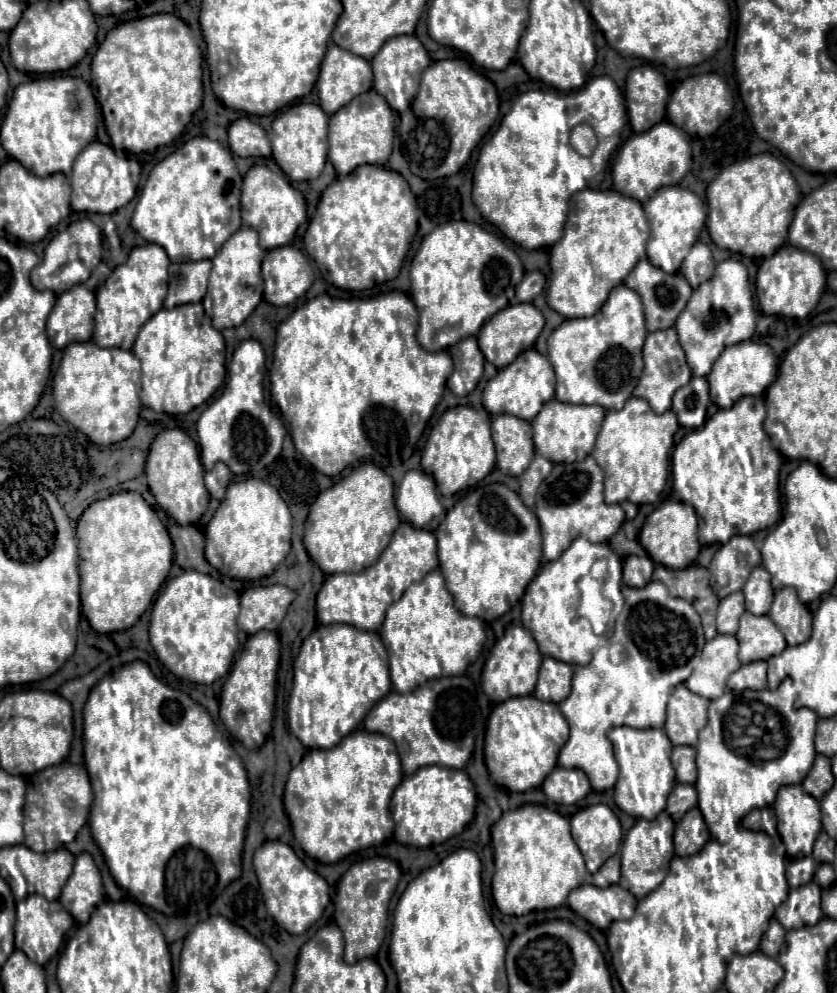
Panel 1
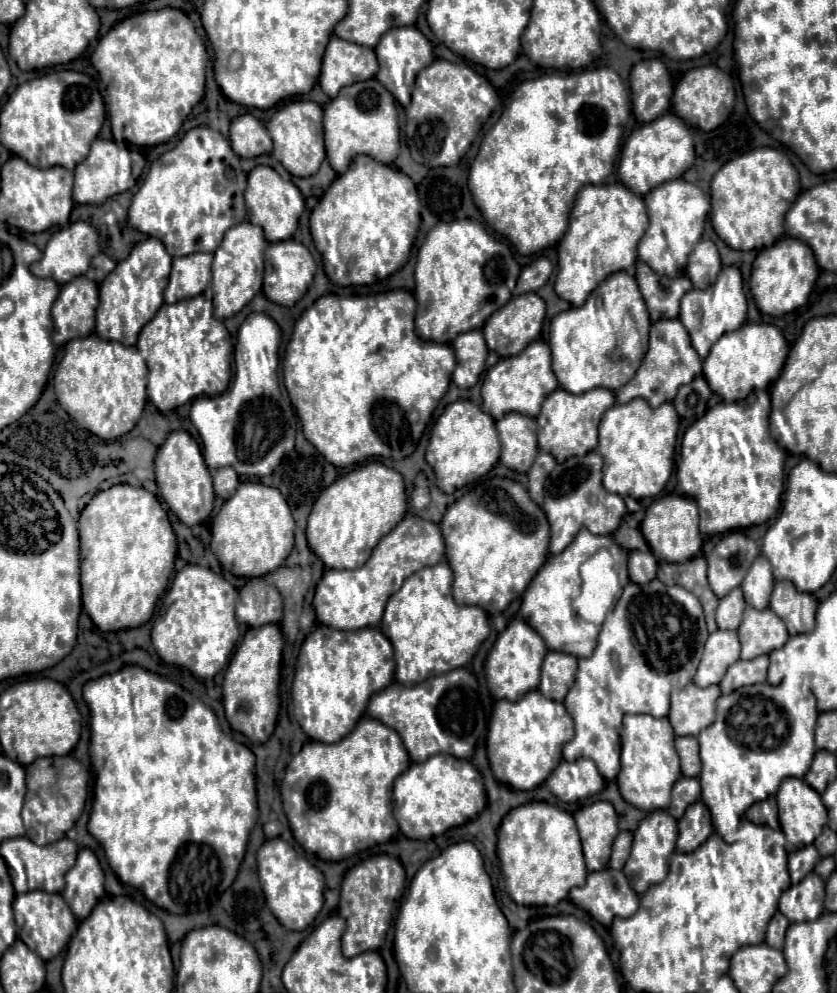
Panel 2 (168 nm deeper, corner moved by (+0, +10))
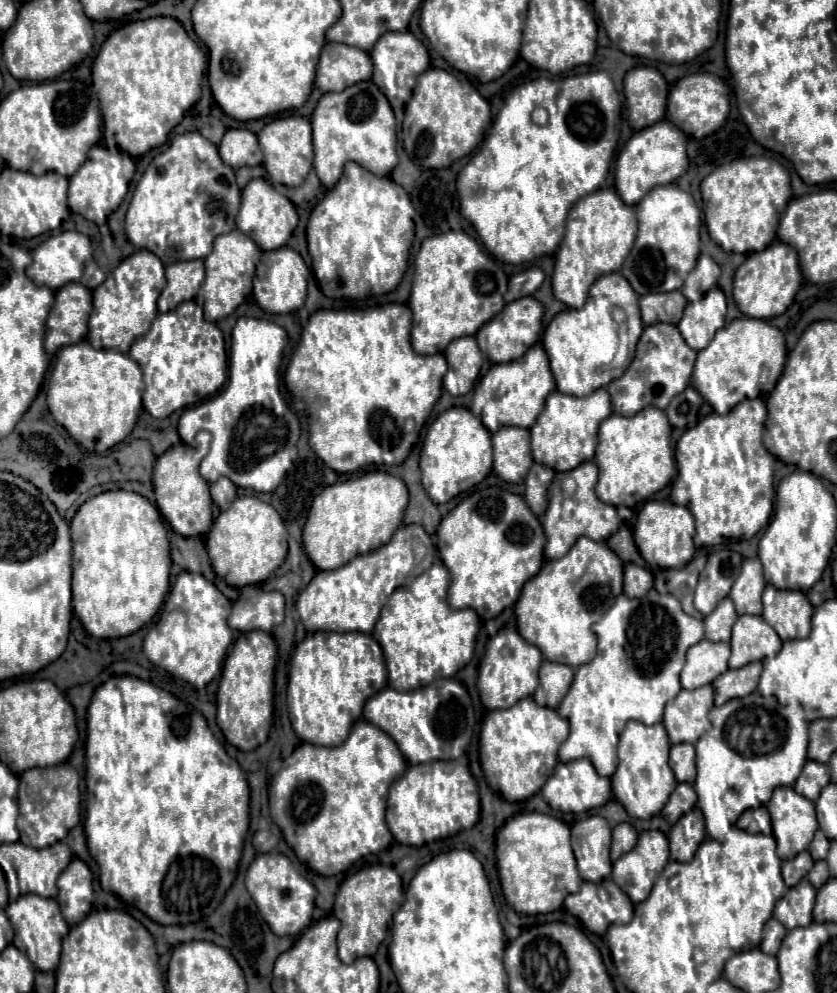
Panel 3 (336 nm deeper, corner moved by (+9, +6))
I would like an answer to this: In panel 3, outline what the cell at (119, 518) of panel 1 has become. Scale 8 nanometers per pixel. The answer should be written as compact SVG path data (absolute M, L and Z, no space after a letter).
M126 490L102 492L84 502L70 524L72 532L72 608L94 638L122 638L148 624L170 588L170 542L164 520L144 496Z

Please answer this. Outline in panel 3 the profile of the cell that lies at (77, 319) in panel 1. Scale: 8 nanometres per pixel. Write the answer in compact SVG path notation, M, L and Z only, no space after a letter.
M80 282L66 284L56 292L56 302L46 320L44 348L54 354L58 348L76 344L88 334L88 316L92 312L92 292Z

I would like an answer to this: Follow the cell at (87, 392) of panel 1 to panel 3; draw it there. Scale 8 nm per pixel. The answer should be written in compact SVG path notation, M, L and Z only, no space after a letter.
M82 340L58 350L50 374L48 408L58 424L88 452L104 452L122 442L134 428L142 410L142 372L126 354L96 350Z

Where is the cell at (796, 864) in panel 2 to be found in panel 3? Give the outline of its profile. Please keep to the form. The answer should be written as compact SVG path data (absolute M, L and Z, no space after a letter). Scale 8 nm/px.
M800 852L796 858L782 862L782 874L784 874L786 886L796 886L812 866L814 866L814 860L810 858L808 852Z

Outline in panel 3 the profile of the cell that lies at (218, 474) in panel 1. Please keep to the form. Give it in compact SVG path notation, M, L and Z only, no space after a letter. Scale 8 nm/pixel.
M220 478L216 484L210 484L210 494L212 500L222 508L228 510L228 506L234 502L238 488L228 480L228 478Z

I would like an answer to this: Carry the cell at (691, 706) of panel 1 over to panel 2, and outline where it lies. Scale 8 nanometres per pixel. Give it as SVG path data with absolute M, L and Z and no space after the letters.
M689 682L685 688L671 694L669 722L677 736L697 736L705 726L715 720L715 700L719 698L719 686L699 688Z

